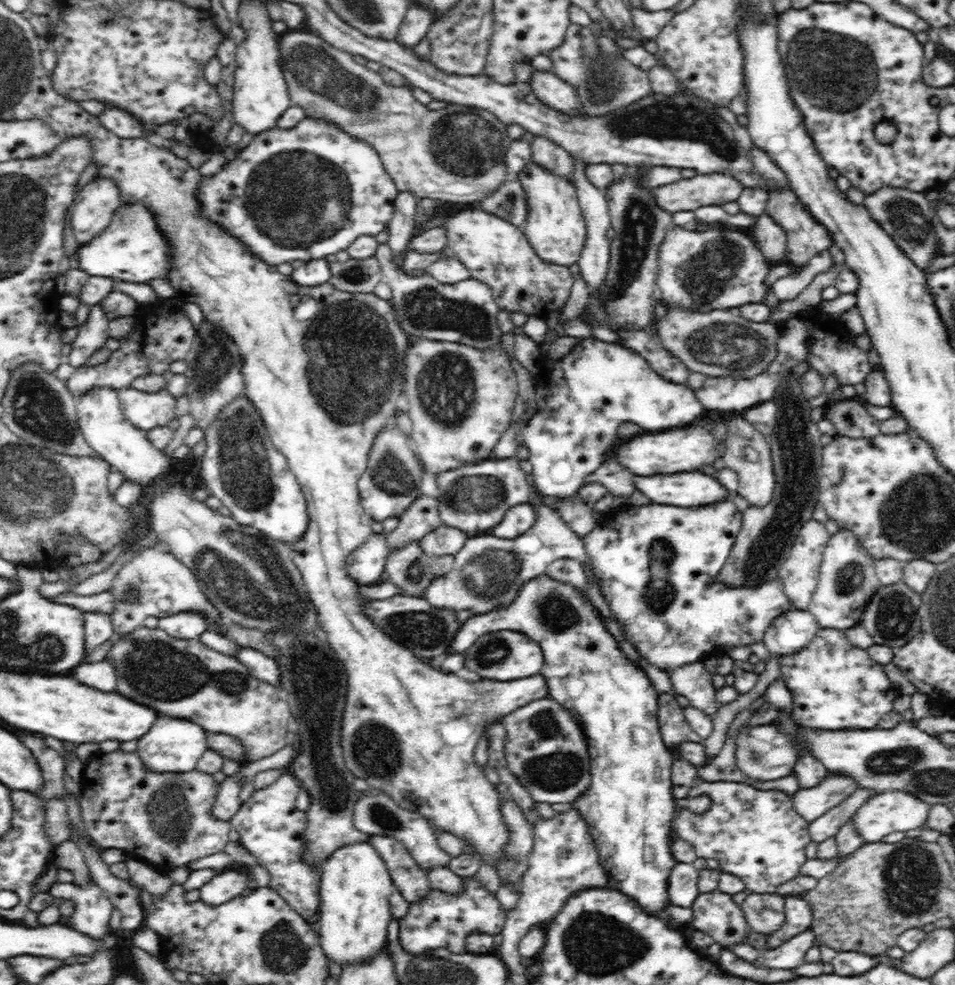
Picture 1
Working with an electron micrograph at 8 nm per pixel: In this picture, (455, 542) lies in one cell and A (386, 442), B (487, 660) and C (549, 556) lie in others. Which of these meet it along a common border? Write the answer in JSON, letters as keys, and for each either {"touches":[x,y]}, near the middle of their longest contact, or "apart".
{"A":"apart","B":"apart","C":{"touches":[462,546]}}

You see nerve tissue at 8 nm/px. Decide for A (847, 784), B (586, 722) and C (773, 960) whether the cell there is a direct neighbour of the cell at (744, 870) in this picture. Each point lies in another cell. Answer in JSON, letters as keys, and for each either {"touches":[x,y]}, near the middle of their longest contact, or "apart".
{"A":{"touches":[796,810]},"B":{"touches":[672,819]},"C":"apart"}

